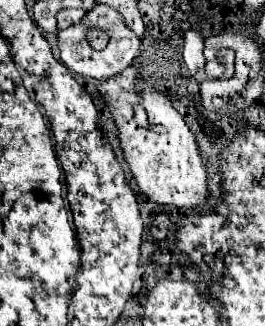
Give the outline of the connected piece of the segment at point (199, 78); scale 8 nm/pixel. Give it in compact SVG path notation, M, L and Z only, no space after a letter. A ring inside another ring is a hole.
M187 31L184 34L183 61L198 83L209 79L205 73L204 41L199 31Z

